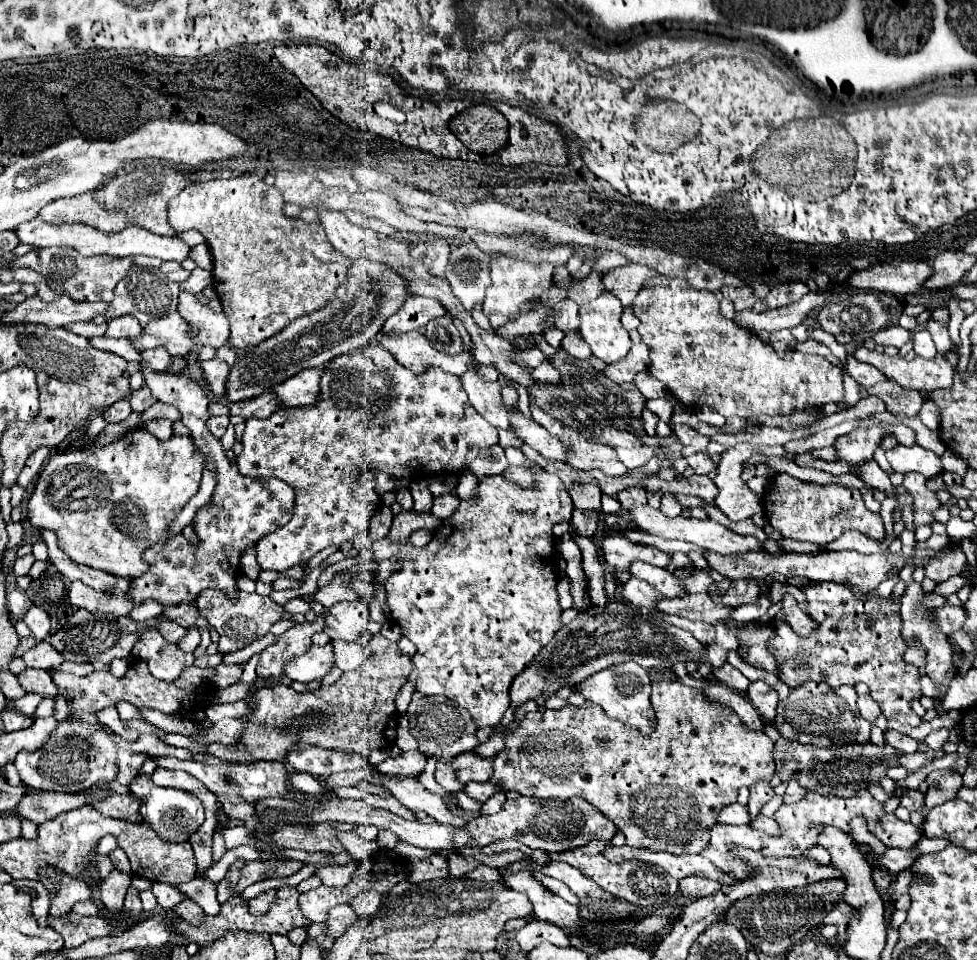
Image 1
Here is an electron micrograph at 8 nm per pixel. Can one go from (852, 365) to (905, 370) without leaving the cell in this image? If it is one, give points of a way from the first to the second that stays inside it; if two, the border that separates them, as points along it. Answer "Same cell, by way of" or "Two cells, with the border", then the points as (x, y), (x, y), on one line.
Two cells, with the border (851, 352), (857, 361), (870, 363), (877, 367), (877, 369), (880, 369), (888, 377), (888, 380)

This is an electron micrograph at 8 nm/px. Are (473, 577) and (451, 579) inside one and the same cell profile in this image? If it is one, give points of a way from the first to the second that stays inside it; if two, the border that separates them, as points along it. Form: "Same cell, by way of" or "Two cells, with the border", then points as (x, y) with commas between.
Same cell, by way of (462, 578)

